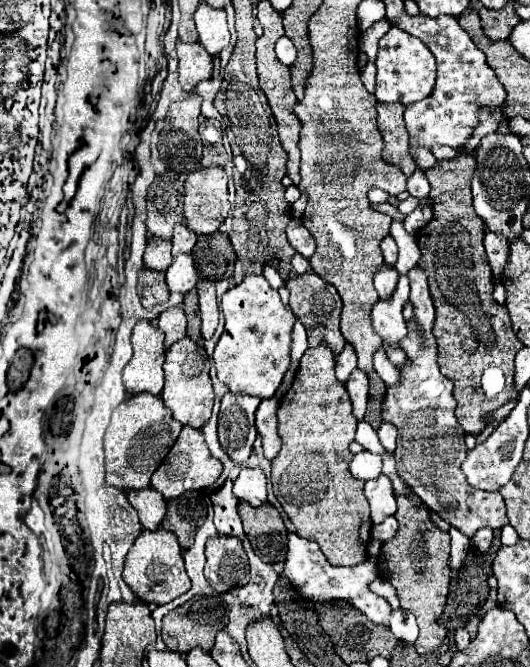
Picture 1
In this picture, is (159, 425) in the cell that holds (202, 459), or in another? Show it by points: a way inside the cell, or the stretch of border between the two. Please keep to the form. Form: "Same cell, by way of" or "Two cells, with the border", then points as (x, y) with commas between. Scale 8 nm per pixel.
Two cells, with the border (150, 486), (153, 473), (169, 454), (171, 447), (179, 438), (181, 429), (184, 426)

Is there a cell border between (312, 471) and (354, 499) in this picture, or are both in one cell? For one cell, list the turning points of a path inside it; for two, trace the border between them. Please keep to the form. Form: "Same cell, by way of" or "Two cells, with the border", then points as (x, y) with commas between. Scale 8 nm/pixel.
Same cell, by way of (334, 485)

